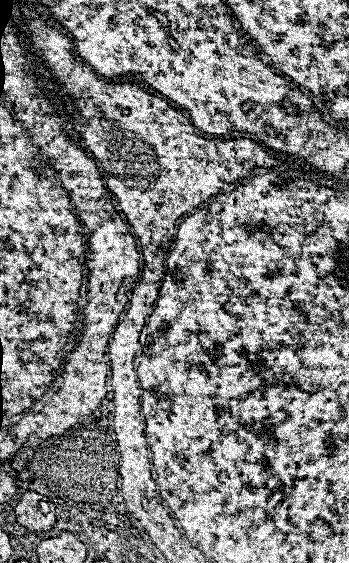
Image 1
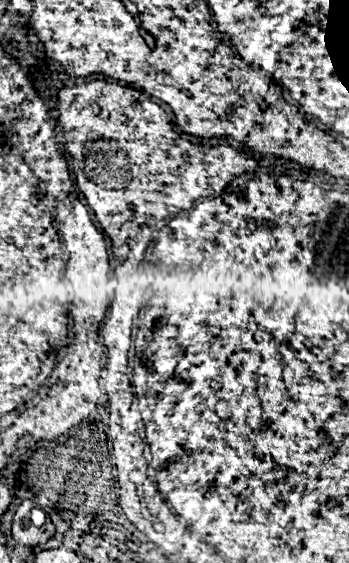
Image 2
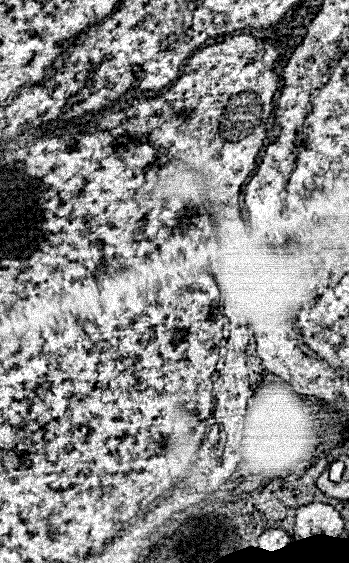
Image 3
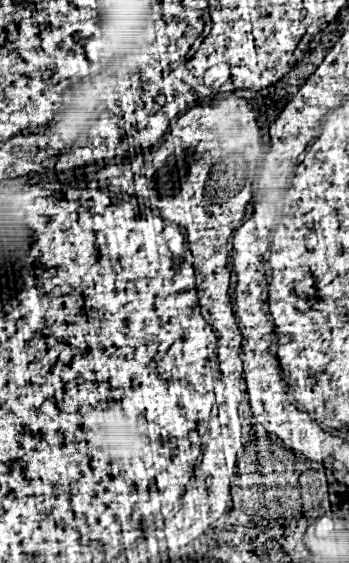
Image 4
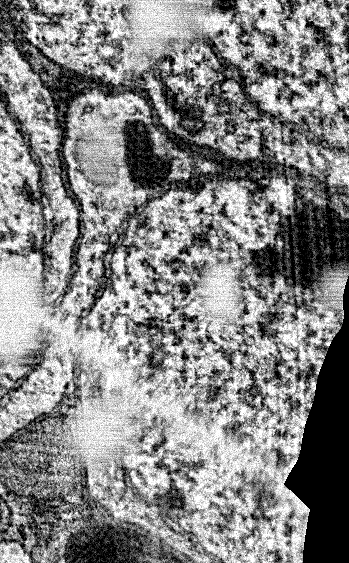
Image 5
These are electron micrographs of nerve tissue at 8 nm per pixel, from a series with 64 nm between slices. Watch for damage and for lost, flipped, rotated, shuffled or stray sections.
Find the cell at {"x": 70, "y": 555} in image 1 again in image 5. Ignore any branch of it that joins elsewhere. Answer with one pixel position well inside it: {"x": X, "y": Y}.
{"x": 7, "y": 556}

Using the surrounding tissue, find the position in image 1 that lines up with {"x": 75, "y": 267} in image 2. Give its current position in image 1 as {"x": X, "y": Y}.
{"x": 105, "y": 268}

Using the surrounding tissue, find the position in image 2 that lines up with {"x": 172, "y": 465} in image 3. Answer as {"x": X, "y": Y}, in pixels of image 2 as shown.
{"x": 199, "y": 511}

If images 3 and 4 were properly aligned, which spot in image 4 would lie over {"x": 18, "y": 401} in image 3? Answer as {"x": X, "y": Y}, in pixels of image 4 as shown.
{"x": 10, "y": 436}

